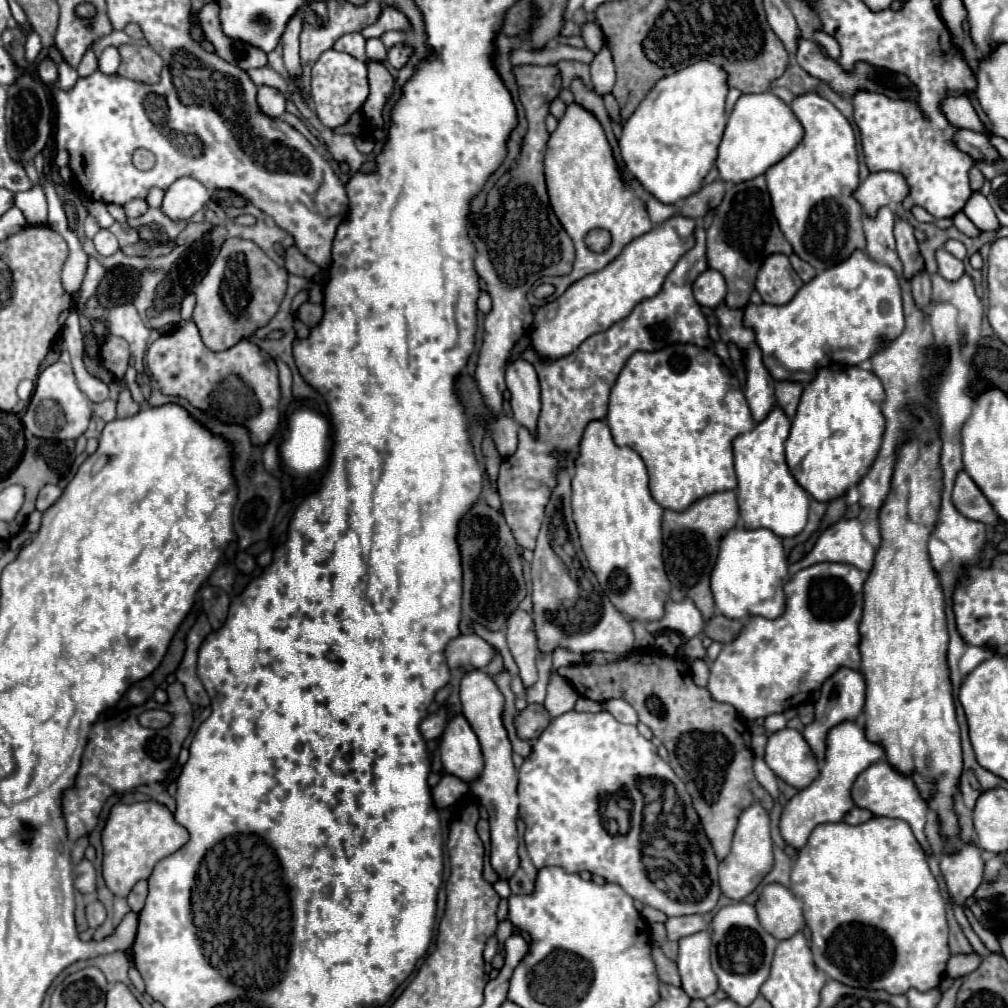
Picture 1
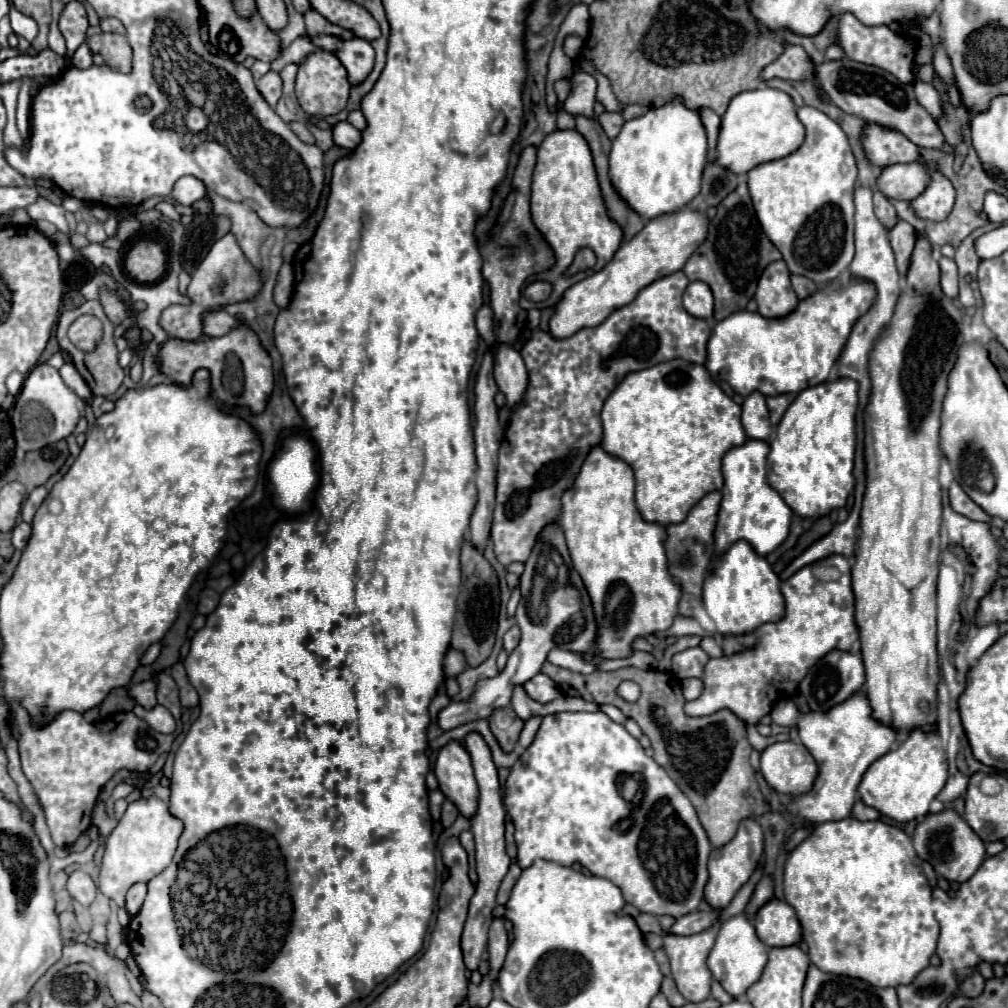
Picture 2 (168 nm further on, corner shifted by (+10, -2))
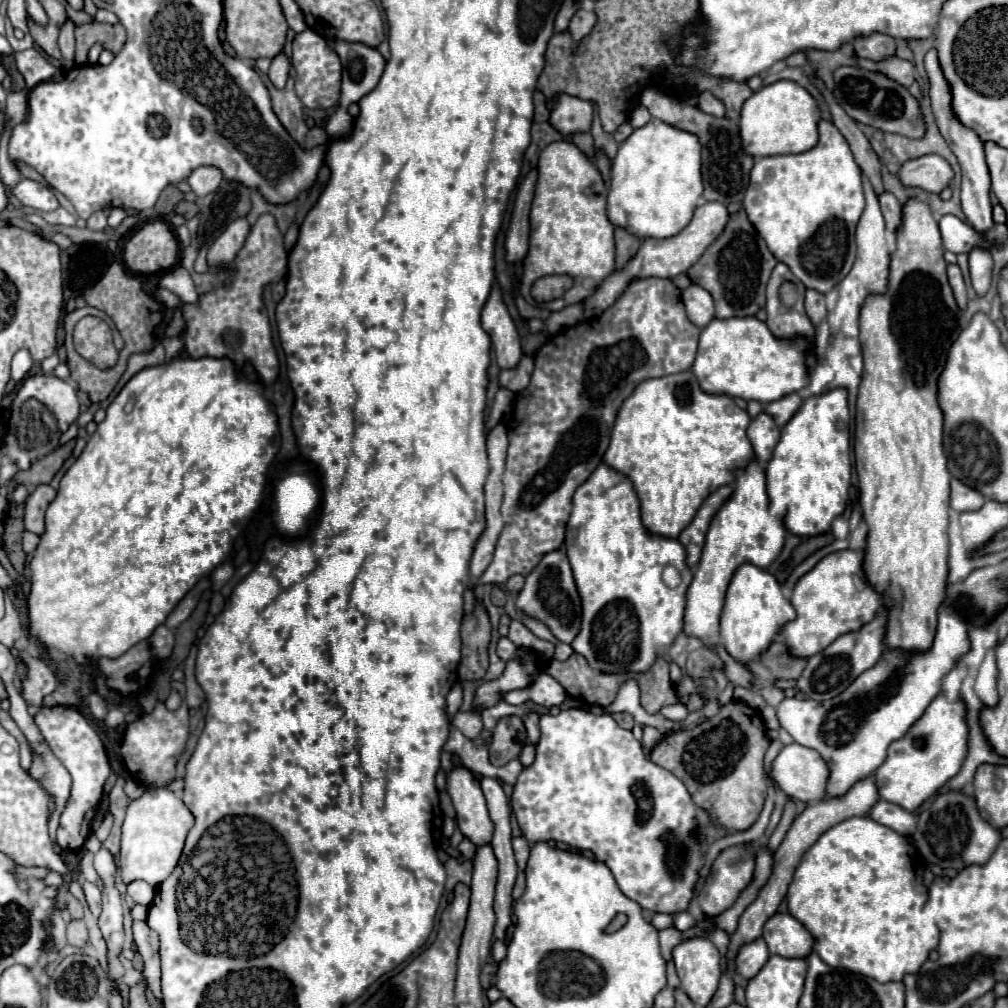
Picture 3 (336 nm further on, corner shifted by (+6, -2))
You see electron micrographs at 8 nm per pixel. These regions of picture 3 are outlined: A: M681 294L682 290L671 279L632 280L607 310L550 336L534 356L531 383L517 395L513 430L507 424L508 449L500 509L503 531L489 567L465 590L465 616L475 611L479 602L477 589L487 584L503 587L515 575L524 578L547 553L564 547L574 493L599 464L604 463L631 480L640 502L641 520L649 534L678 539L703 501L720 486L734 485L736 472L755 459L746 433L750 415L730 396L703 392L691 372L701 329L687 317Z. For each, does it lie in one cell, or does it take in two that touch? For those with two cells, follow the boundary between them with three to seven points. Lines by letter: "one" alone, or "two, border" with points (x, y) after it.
A: two, border (690, 369), (645, 379), (622, 402), (615, 416), (609, 443), (602, 456), (603, 462)

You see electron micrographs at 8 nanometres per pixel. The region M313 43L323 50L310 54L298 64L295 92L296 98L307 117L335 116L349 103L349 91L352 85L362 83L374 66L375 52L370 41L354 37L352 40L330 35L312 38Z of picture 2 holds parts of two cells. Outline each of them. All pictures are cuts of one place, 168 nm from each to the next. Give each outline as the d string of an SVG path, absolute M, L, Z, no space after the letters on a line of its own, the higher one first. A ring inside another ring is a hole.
M321 35L312 38L313 43L326 51L335 52L341 60L352 85L362 83L374 66L375 52L370 41L354 37L352 40L330 35Z
M318 50L310 54L298 66L295 85L296 98L307 117L335 116L346 108L352 84L347 69L344 68L335 52Z

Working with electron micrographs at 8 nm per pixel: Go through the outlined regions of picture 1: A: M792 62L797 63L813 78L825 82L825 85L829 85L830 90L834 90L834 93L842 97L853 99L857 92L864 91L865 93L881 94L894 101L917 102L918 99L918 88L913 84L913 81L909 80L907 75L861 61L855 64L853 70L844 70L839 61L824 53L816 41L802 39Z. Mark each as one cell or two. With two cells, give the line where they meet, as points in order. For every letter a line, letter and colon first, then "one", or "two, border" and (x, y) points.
A: one

